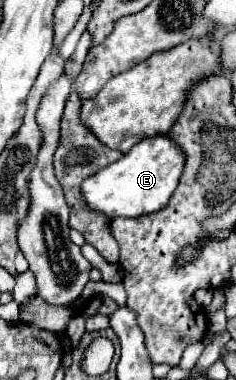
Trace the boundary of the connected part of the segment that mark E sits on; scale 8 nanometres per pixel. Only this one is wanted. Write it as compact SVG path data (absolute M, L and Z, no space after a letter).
M157 133L153 137L145 137L119 161L107 165L105 169L89 177L81 185L81 191L89 209L101 211L111 219L119 215L141 217L155 213L167 205L183 173L183 167L185 167L185 153L181 151L181 147L169 135Z

